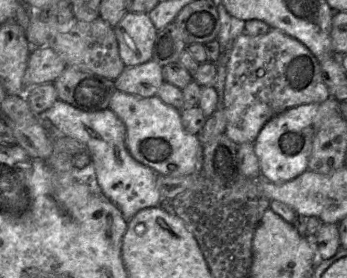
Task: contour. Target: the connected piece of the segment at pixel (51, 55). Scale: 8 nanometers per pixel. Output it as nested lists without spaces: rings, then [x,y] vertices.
[[[32,48],[25,72],[25,84],[29,88],[43,83],[54,83],[66,68],[64,60],[52,48]]]

